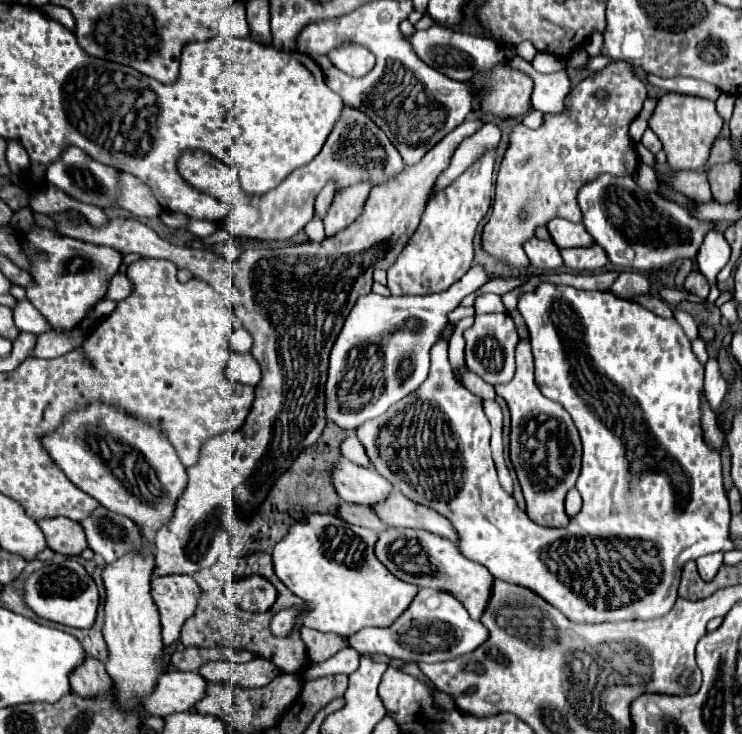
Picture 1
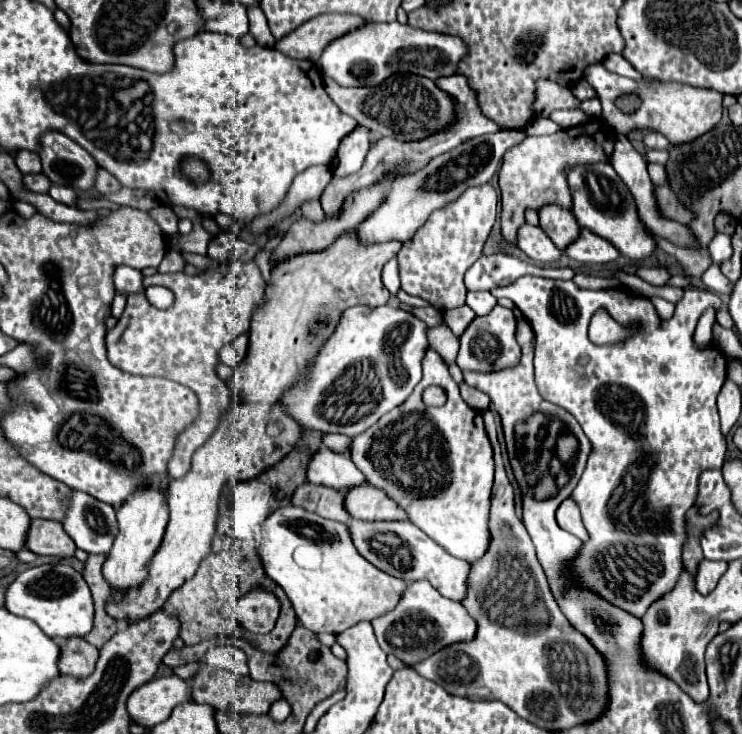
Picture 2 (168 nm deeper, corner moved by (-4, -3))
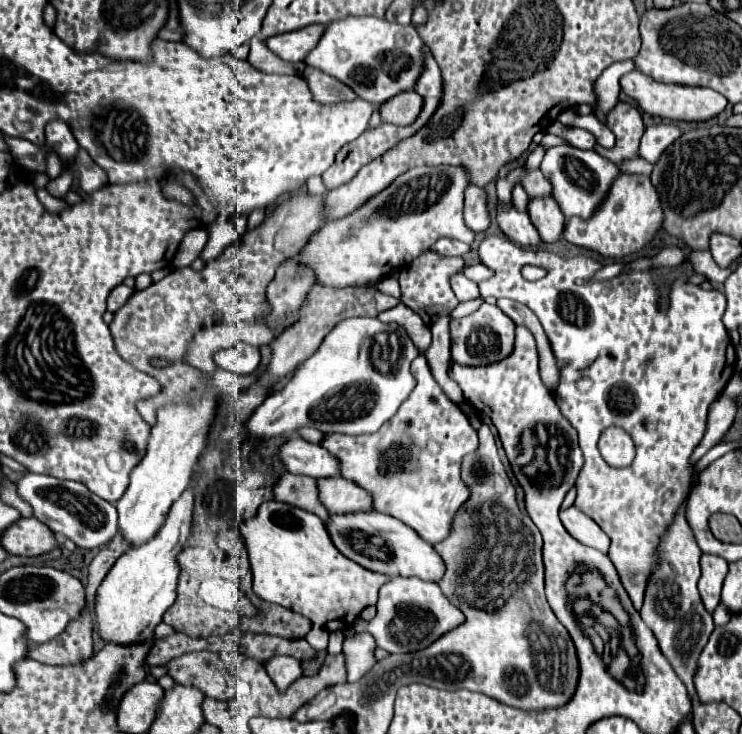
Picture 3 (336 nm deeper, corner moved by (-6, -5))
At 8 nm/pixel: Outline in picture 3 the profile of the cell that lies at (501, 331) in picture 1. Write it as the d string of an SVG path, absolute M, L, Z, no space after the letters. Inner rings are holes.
M483 302L481 308L461 320L451 320L451 356L461 366L487 366L507 358L515 344L515 324L499 306Z

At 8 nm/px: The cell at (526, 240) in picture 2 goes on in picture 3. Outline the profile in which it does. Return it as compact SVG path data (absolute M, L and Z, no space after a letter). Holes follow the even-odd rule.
M499 206L497 224L509 240L513 240L521 246L537 248L541 244L541 236L537 232L537 228L533 226L533 222L529 220L529 216L523 214L523 212L517 212L513 206L511 208Z

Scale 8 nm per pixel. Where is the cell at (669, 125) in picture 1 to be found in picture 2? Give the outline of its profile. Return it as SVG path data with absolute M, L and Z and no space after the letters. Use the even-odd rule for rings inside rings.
M593 64L591 68L587 68L585 80L597 90L597 96L603 106L601 112L603 122L617 134L627 134L633 128L641 130L651 128L655 132L665 134L671 144L679 144L695 140L697 136L709 132L721 120L723 94L709 88L695 88L679 82L661 82L661 80L631 80L605 70L603 64ZM625 94L635 94L641 98L641 108L635 114L623 114L621 110L617 110L615 100Z

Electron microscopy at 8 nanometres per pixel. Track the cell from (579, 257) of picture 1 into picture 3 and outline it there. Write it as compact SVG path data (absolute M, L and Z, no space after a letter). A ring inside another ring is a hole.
M621 174L617 182L613 182L613 190L609 190L609 198L605 198L605 206L597 216L589 218L589 222L581 222L581 218L569 218L565 224L565 240L593 250L603 258L625 258L635 252L641 252L663 226L663 208L659 194L647 176L639 174Z

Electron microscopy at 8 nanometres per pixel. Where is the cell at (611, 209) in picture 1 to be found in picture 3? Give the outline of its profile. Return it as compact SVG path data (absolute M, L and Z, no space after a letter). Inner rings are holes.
M573 146L549 148L541 162L541 170L549 178L549 182L553 182L553 196L559 202L563 214L567 218L577 216L583 220L591 218L599 210L611 190L611 184L621 174L617 164L603 158L595 150L579 150Z

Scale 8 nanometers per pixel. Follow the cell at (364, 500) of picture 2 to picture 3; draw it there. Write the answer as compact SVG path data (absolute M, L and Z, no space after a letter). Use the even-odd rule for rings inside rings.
M337 476L319 480L321 502L331 514L357 514L373 510L373 496L355 482Z

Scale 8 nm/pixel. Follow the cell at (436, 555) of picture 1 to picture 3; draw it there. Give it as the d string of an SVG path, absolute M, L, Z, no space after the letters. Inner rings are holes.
M375 510L357 514L333 514L327 526L337 550L373 572L389 576L417 576L427 582L439 582L445 574L445 562L439 552L421 540L413 528L397 522L397 518L389 518L387 514Z

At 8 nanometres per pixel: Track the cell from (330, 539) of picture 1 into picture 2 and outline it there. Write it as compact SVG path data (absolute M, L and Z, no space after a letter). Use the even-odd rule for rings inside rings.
M281 506L267 516L267 522L255 528L255 552L265 568L265 574L287 594L299 624L311 632L339 634L361 620L373 620L395 608L405 590L403 580L381 572L355 550L347 524L325 520L299 506Z

